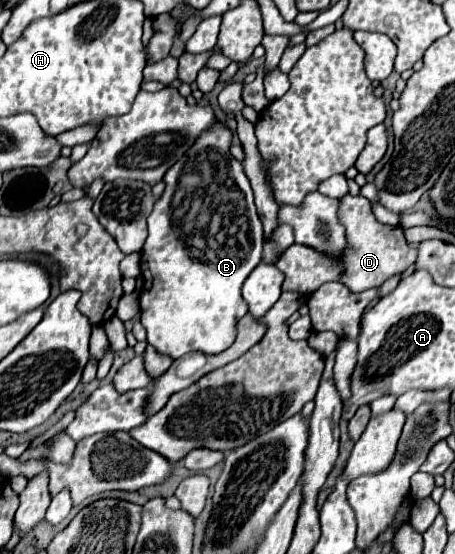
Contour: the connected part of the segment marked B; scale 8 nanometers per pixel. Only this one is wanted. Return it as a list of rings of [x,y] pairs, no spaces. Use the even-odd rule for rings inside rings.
[[[217,121],[211,127],[211,131],[201,133],[199,139],[193,143],[191,151],[187,151],[187,155],[165,173],[163,177],[165,191],[161,199],[155,203],[153,213],[147,219],[149,237],[141,251],[141,273],[145,279],[139,295],[141,325],[147,331],[147,343],[153,345],[157,353],[167,355],[171,359],[179,359],[189,351],[217,355],[233,345],[237,335],[237,323],[247,313],[247,305],[241,297],[241,285],[247,279],[247,275],[253,271],[253,267],[261,263],[263,257],[263,225],[259,223],[255,211],[253,191],[243,173],[243,165],[229,155],[229,143],[231,143],[231,131],[221,121]],[[227,177],[229,177],[229,189],[223,189]]]

